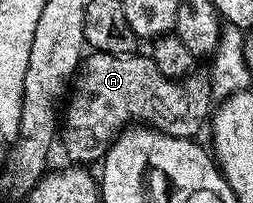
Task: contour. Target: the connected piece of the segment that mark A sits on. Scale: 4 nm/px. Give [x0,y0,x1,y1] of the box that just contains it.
[61,51,213,166]

